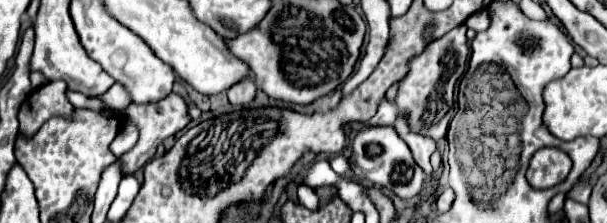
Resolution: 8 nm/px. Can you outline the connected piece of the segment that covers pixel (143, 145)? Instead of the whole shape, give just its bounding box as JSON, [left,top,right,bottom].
[67,90,191,174]

